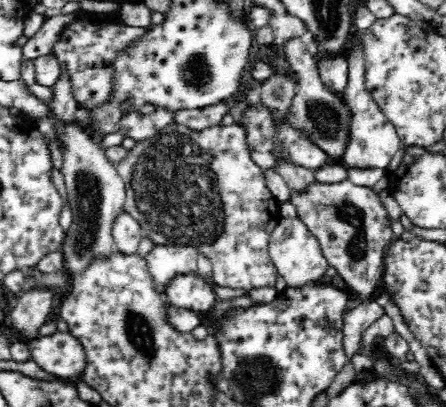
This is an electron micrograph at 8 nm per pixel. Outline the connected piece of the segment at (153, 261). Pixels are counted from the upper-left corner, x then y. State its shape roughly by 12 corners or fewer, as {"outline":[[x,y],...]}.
{"outline":[[154,246],[145,256],[147,269],[161,293],[177,275],[197,271],[191,246]]}

